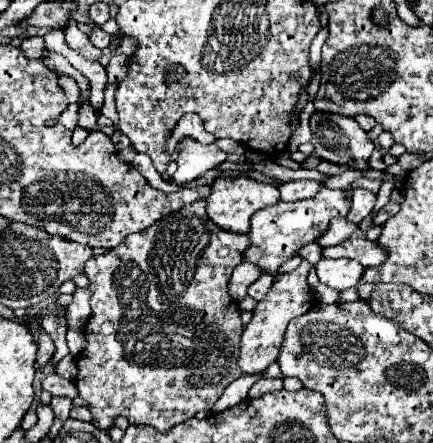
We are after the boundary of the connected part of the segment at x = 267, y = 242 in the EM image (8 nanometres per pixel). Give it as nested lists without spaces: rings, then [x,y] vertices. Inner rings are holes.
[[[321,188],[313,198],[309,200],[297,200],[297,202],[277,202],[275,206],[263,208],[251,218],[251,232],[249,238],[253,246],[249,246],[249,254],[245,254],[245,262],[257,264],[263,272],[275,274],[277,268],[289,260],[299,246],[305,246],[313,242],[317,236],[325,234],[329,228],[331,218],[345,218],[349,212],[349,192],[347,190],[329,190]]]

